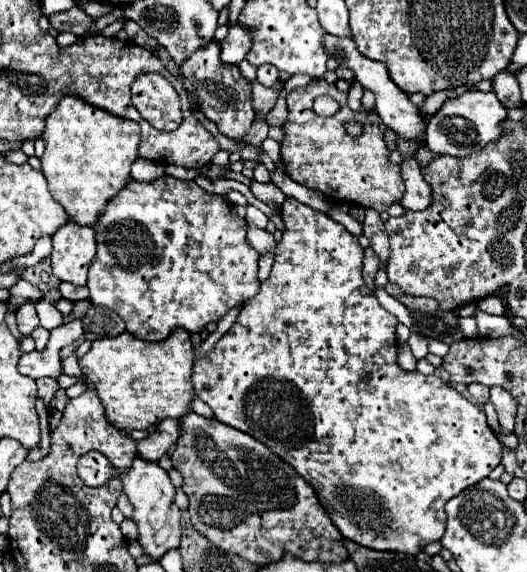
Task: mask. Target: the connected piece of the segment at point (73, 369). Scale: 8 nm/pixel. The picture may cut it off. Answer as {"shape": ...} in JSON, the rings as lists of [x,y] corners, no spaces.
{"shape":[[[75,353],[69,355],[67,359],[63,359],[61,365],[63,365],[63,373],[67,373],[67,375],[83,375],[83,371],[81,371],[81,367],[79,367],[79,363],[77,363]]]}

